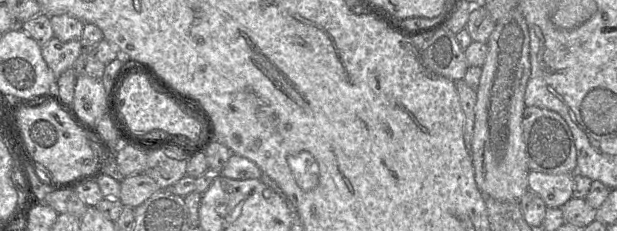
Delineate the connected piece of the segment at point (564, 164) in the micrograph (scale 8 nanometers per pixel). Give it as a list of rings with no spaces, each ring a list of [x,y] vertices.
[[[526,106],[522,128],[529,171],[535,170],[547,174],[577,172],[577,153],[573,136],[566,121],[558,113],[536,106]]]

